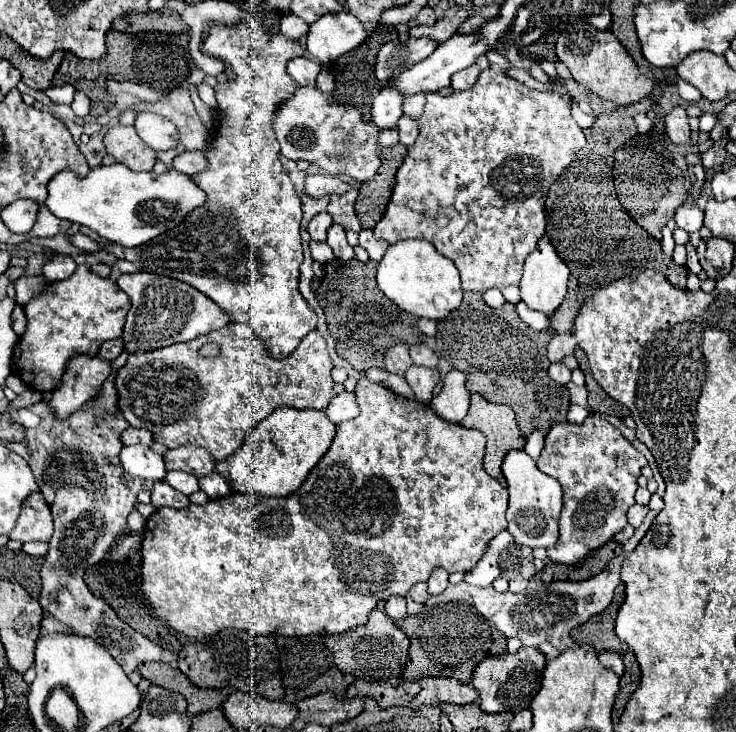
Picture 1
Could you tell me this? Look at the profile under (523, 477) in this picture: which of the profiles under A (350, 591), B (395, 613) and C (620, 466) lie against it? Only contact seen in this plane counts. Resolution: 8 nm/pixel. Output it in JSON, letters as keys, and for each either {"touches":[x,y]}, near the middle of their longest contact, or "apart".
{"A":{"touches":[507,507]},"B":"apart","C":{"touches":[561,499]}}

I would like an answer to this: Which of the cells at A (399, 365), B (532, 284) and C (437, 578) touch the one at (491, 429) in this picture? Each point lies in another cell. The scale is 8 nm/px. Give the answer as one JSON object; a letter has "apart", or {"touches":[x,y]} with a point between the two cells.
{"A":"apart","B":"apart","C":"apart"}

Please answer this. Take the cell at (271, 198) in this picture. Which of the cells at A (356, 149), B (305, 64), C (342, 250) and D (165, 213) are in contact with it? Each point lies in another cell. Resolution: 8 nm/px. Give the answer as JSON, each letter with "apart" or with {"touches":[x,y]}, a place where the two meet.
{"A":{"touches":[272,119]},"B":{"touches":[288,73]},"C":"apart","D":{"touches":[171,228]}}

